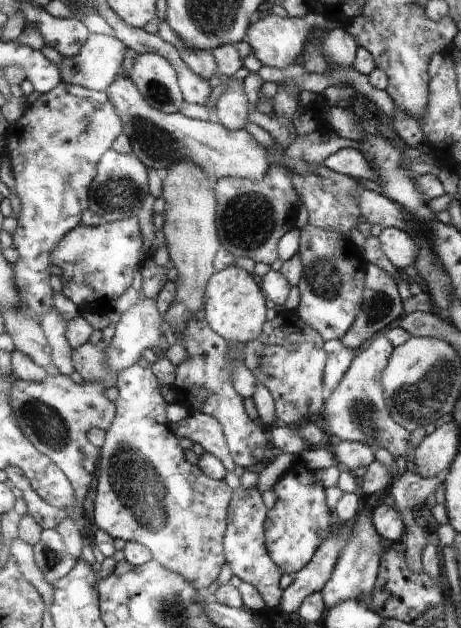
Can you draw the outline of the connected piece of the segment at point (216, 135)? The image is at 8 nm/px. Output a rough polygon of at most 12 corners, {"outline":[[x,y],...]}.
{"outline":[[122,69],[106,93],[149,168],[212,179],[266,179],[246,130],[167,114]]}

